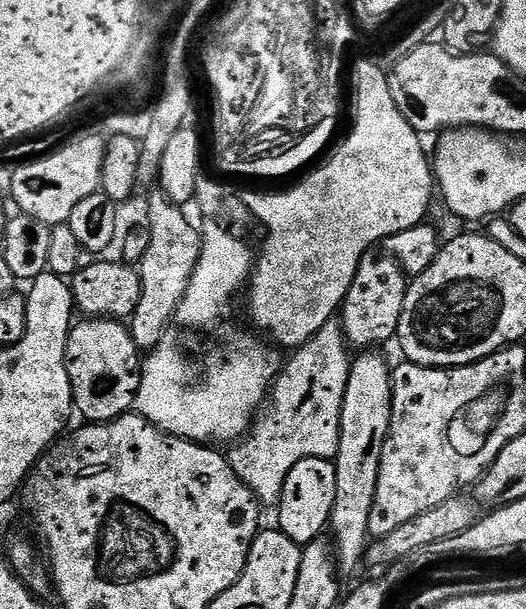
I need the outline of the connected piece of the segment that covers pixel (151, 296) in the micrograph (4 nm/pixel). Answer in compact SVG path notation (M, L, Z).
M157 194L148 204L148 245L138 260L142 282L142 298L138 298L136 313L130 318L132 337L141 350L151 350L165 343L168 327L173 327L176 311L190 286L190 278L198 266L201 229L188 221L183 207L172 203L167 196Z

